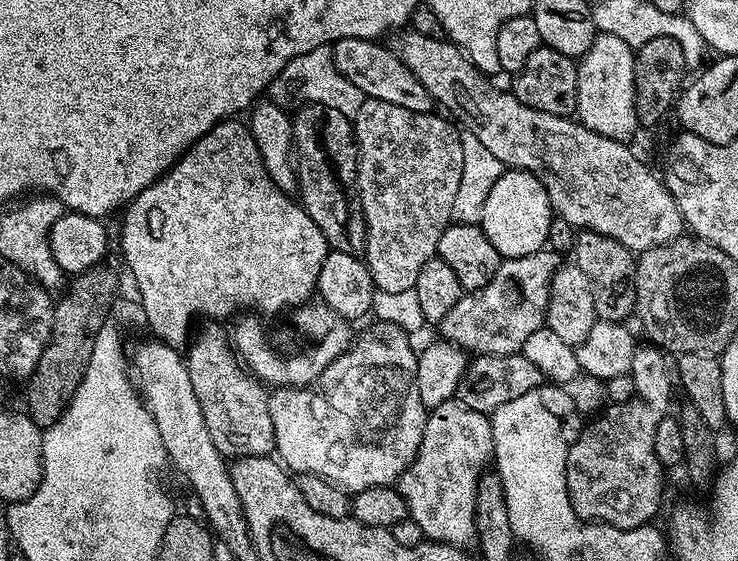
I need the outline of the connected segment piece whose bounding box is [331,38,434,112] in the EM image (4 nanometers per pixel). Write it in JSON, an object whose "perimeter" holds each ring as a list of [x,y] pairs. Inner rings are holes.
{"perimeter":[[[342,38],[331,45],[334,66],[369,100],[394,102],[394,106],[406,106],[406,110],[415,112],[433,111],[432,95],[418,82],[415,74],[406,67],[395,51],[387,52],[380,42],[363,40],[362,38]]]}

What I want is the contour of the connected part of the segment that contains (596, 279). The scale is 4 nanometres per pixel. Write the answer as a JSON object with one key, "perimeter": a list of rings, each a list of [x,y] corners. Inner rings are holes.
{"perimeter":[[[581,231],[574,249],[576,267],[590,278],[590,294],[594,294],[594,310],[597,320],[619,324],[627,321],[636,311],[636,256],[622,242],[606,234]]]}

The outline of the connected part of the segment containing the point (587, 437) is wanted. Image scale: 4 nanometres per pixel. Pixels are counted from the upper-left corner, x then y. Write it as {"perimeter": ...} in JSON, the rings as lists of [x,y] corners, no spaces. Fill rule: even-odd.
{"perimeter":[[[644,342],[639,345],[634,354],[634,362],[632,363],[631,376],[634,378],[634,398],[630,398],[630,402],[622,402],[621,404],[608,404],[595,418],[589,419],[584,425],[582,435],[578,437],[578,442],[569,444],[568,457],[566,458],[566,486],[568,487],[568,496],[572,500],[574,510],[581,516],[583,520],[590,520],[598,524],[609,524],[615,528],[641,528],[644,524],[652,524],[655,516],[660,512],[660,503],[664,500],[664,475],[665,469],[658,462],[658,454],[654,452],[654,434],[658,431],[658,422],[662,422],[662,418],[670,415],[668,408],[672,404],[672,384],[674,388],[674,376],[670,371],[670,360],[657,345],[651,342]]]}

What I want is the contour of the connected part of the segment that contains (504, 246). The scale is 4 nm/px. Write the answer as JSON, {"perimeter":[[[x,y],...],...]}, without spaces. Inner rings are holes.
{"perimeter":[[[505,170],[486,197],[479,226],[486,238],[494,242],[494,250],[498,250],[501,257],[513,260],[539,252],[547,245],[553,215],[550,198],[532,172]]]}

